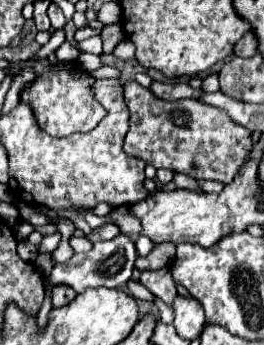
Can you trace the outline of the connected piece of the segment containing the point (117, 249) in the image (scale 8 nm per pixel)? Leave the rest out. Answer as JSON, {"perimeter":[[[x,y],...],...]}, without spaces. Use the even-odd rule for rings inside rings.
{"perimeter":[[[120,233],[118,237],[110,239],[110,241],[100,241],[94,243],[94,247],[88,253],[74,253],[70,261],[66,263],[56,263],[52,273],[48,275],[48,279],[58,285],[58,283],[66,283],[70,285],[76,293],[82,293],[88,287],[122,287],[130,275],[132,275],[132,267],[136,261],[136,247],[134,241]]]}

